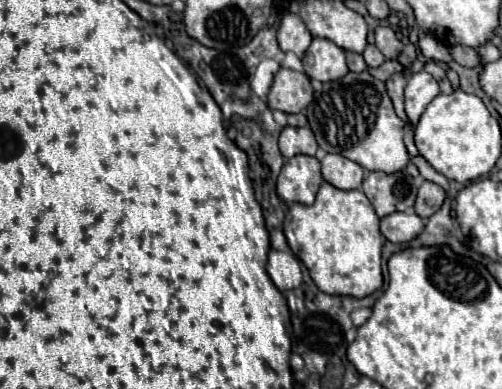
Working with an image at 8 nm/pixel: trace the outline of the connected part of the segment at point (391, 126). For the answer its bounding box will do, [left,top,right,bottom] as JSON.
[305,71,409,173]

